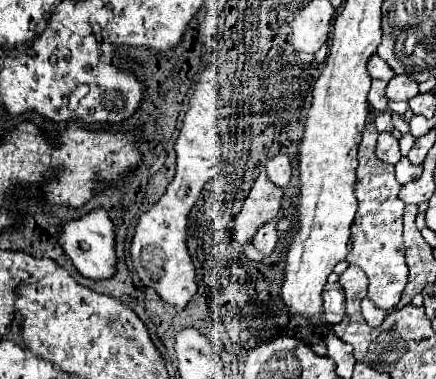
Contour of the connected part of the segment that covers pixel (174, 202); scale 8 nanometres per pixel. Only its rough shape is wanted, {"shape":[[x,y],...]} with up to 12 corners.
{"shape":[[183,125],[177,173],[141,215],[131,243],[139,279],[183,309],[197,293],[187,215],[221,151],[215,129]]}

